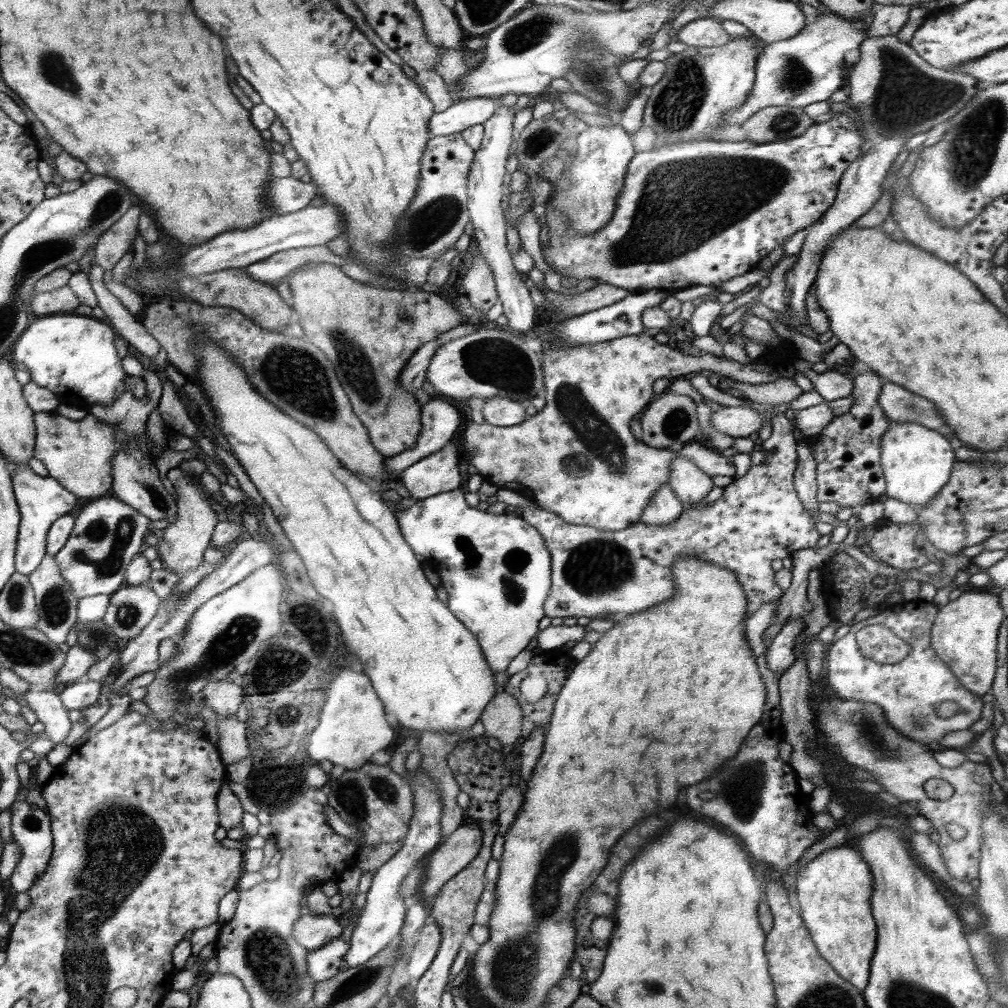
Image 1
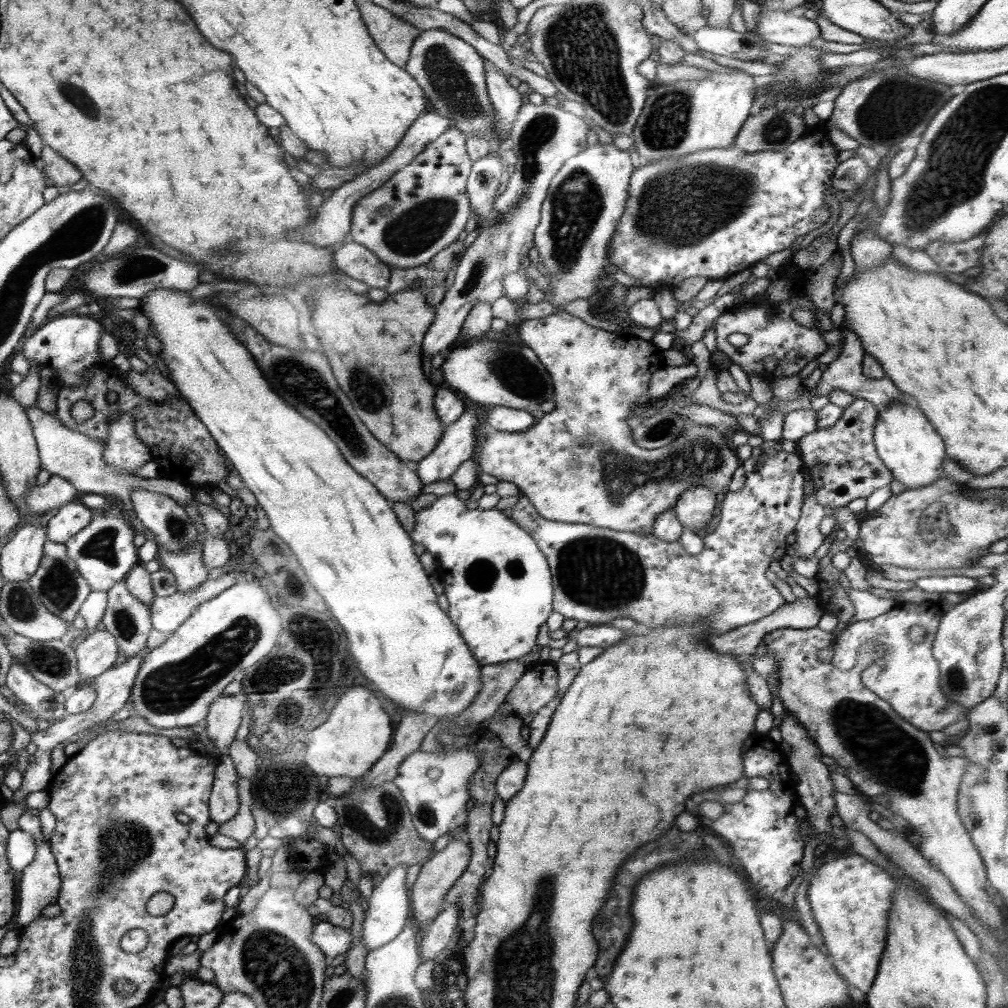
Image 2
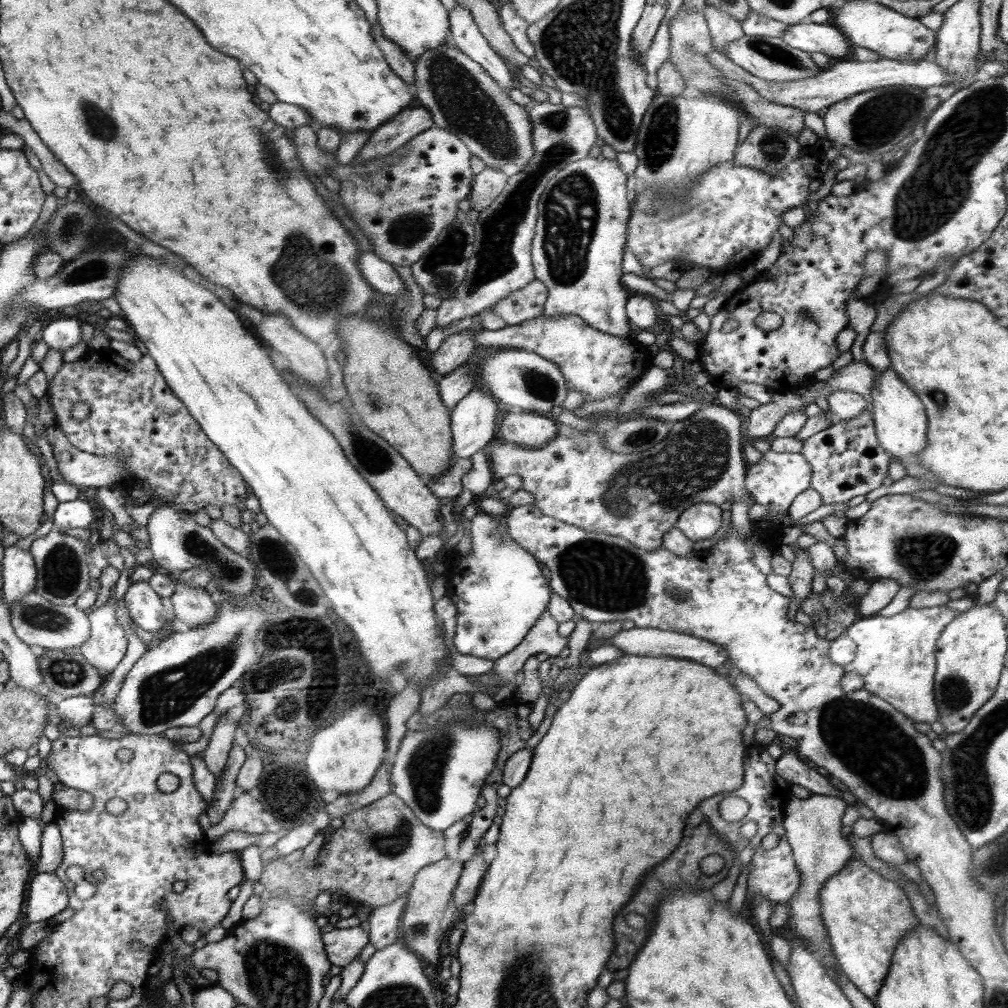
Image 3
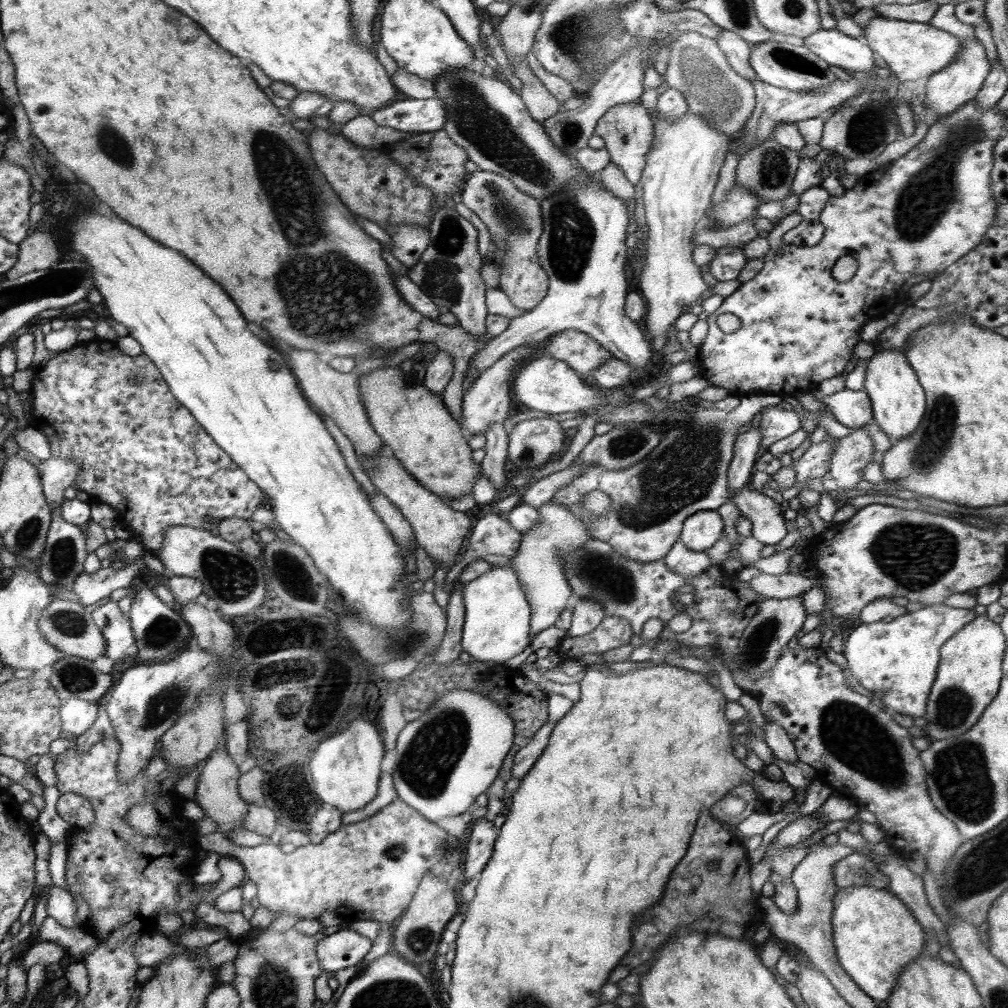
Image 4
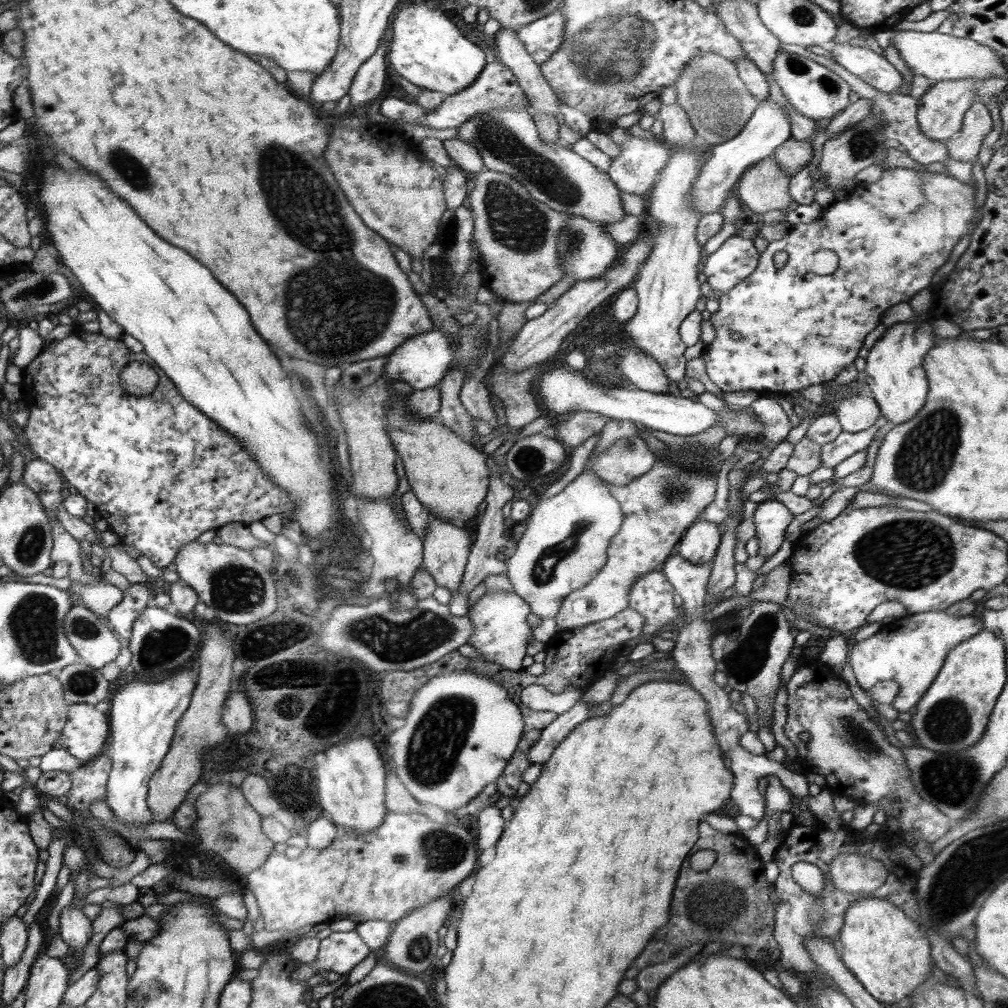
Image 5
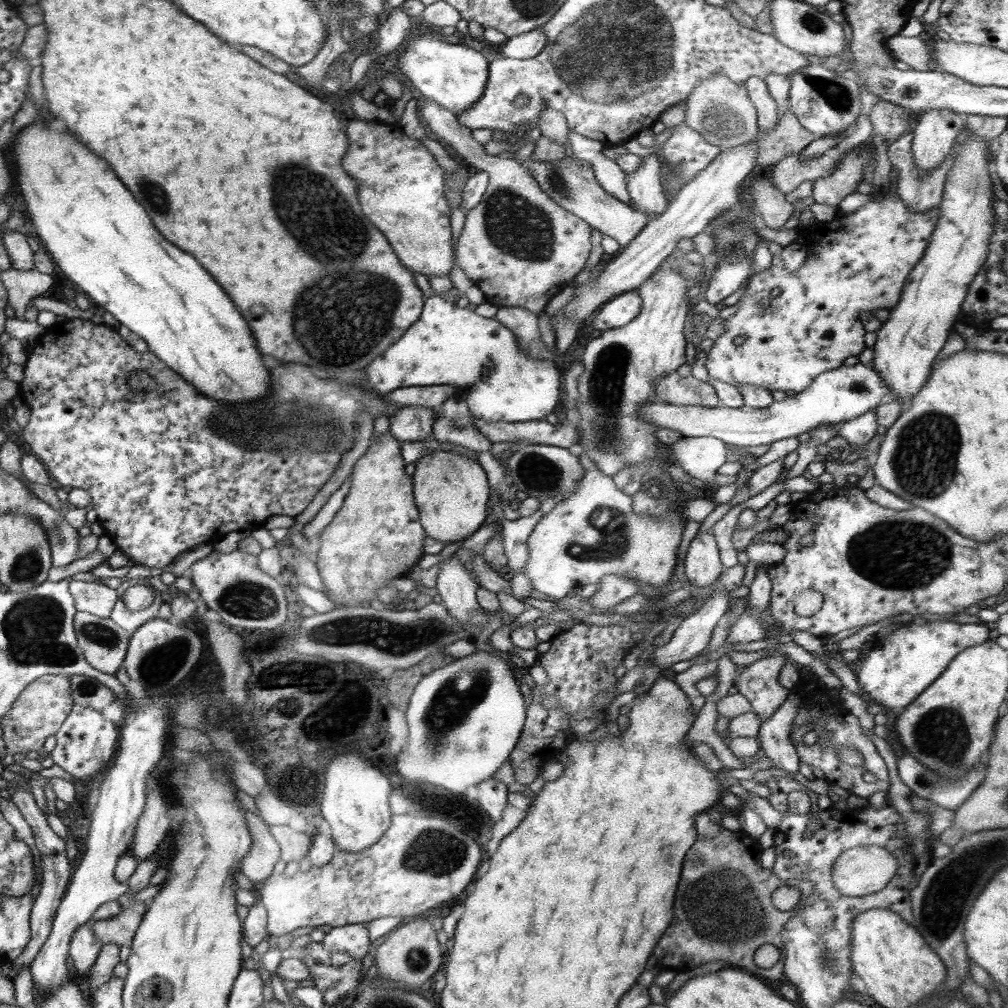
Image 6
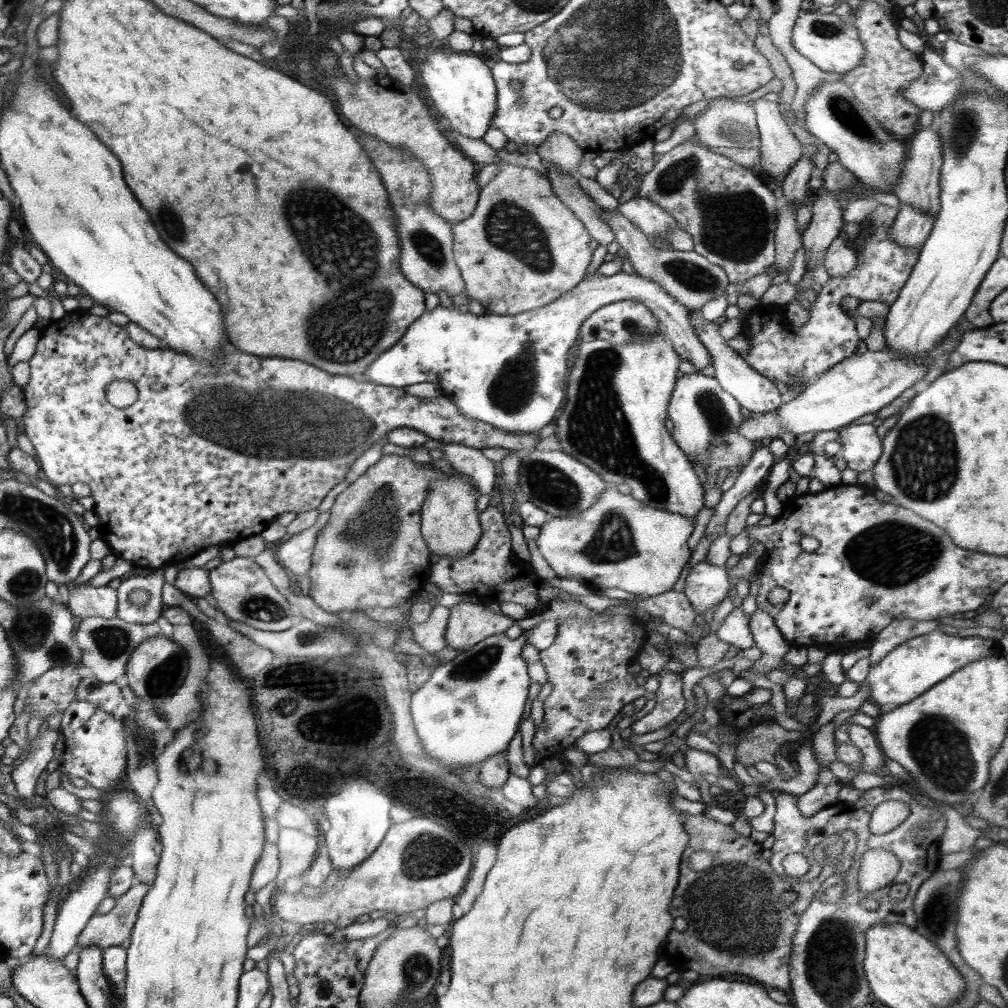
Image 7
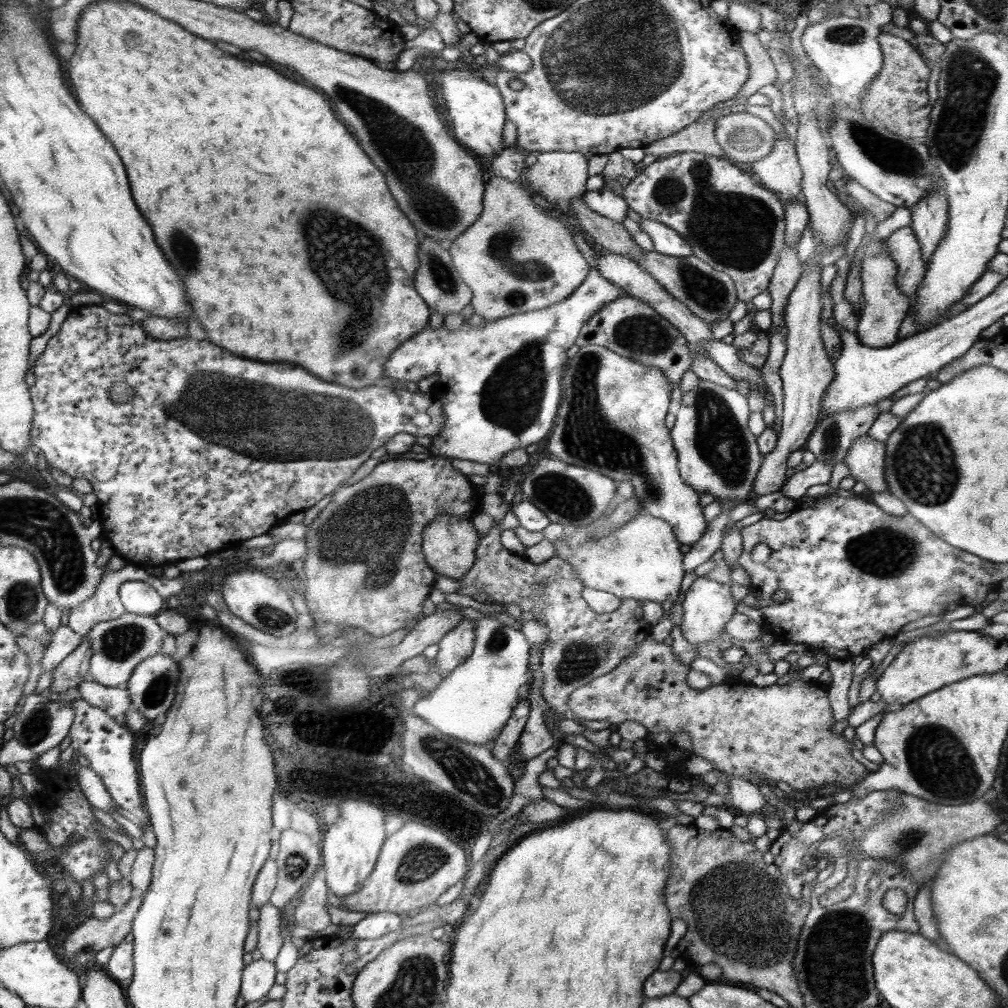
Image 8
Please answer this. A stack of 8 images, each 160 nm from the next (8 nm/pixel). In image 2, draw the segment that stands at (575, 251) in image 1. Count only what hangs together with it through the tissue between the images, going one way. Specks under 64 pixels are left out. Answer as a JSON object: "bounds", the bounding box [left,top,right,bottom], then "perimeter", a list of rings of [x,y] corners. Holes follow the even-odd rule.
{"bounds":[607,128,838,288],"perimeter":[[[820,128],[811,129],[802,137],[789,144],[784,150],[764,150],[762,152],[744,152],[736,146],[728,148],[707,148],[706,150],[695,150],[683,154],[678,158],[659,158],[654,162],[641,163],[631,174],[629,180],[629,195],[626,201],[624,214],[618,221],[618,226],[607,250],[609,264],[620,266],[620,270],[636,280],[643,280],[644,283],[666,285],[674,288],[675,284],[692,278],[703,276],[712,280],[725,279],[734,272],[751,269],[754,264],[764,260],[769,254],[779,250],[791,249],[793,243],[800,235],[808,236],[811,230],[820,228],[830,218],[830,209],[824,196],[832,190],[832,175],[838,163],[838,154],[834,143],[830,141],[827,130]]]}

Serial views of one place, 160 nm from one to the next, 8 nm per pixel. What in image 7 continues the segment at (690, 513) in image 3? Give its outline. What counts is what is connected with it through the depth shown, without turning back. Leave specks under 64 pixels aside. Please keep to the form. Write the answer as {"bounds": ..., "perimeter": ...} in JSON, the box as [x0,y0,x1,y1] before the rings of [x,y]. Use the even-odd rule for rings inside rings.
{"bounds":[684,557,732,617],"perimeter":[[[705,557],[691,568],[684,593],[698,614],[709,617],[715,606],[716,609],[723,606],[732,585],[728,580],[726,567],[711,565]]]}

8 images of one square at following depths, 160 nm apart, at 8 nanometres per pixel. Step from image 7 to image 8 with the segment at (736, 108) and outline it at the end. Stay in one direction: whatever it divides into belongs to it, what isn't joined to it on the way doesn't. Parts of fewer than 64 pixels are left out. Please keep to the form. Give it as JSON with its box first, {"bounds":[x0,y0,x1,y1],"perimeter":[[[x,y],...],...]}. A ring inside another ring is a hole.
{"bounds":[714,112,777,163],"perimeter":[[[748,112],[716,118],[714,132],[724,158],[735,163],[753,163],[766,158],[777,139],[766,120]]]}

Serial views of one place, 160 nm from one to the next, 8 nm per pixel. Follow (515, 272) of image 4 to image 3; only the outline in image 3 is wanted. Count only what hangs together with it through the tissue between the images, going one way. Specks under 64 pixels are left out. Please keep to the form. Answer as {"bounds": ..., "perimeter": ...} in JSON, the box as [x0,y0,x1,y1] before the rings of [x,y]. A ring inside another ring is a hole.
{"bounds":[469,167,547,325],"perimeter":[[[486,167],[482,172],[474,175],[472,192],[469,195],[471,210],[480,212],[487,208],[508,185],[509,176],[502,171]],[[535,278],[531,283],[498,301],[492,311],[503,318],[507,325],[518,325],[542,315],[546,299],[547,286]]]}

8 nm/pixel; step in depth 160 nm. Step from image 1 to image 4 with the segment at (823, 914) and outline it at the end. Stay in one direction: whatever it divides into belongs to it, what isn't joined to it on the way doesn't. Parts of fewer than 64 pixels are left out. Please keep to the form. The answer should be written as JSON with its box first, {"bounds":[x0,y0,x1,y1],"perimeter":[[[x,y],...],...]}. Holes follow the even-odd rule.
{"bounds":[832,885,925,1005],"perimeter":[[[869,885],[836,888],[832,899],[833,942],[840,966],[874,1002],[885,1005],[904,967],[919,958],[925,933],[890,890]]]}

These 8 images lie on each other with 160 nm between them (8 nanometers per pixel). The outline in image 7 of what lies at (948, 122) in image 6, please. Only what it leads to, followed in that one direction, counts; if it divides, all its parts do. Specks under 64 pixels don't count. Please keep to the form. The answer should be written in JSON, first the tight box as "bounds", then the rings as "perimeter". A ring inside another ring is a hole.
{"bounds":[892,128,943,217],"perimeter":[[[920,128],[912,137],[905,157],[904,168],[897,184],[894,184],[892,193],[901,202],[911,204],[922,212],[929,212],[934,217],[939,213],[940,206],[940,169],[943,163],[942,141],[935,129]]]}

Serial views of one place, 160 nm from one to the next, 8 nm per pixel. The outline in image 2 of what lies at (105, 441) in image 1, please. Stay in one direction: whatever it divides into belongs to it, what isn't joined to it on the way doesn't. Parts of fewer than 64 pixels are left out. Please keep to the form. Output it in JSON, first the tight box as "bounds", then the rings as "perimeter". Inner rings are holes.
{"bounds":[26,408,231,537],"perimeter":[[[26,408],[26,415],[30,419],[33,434],[37,442],[39,451],[40,468],[46,470],[50,475],[62,476],[71,482],[82,496],[85,494],[109,494],[119,496],[122,499],[122,508],[132,509],[130,493],[137,488],[143,488],[150,492],[164,494],[175,500],[178,504],[191,504],[198,510],[206,527],[206,536],[222,537],[230,530],[228,528],[231,519],[226,517],[215,507],[200,503],[194,499],[193,489],[182,484],[178,479],[169,479],[168,477],[156,477],[153,479],[143,479],[131,474],[123,475],[119,473],[110,463],[104,461],[104,450],[106,444],[103,441],[94,441],[90,437],[68,429],[54,415],[50,415],[44,410],[36,408]]]}

